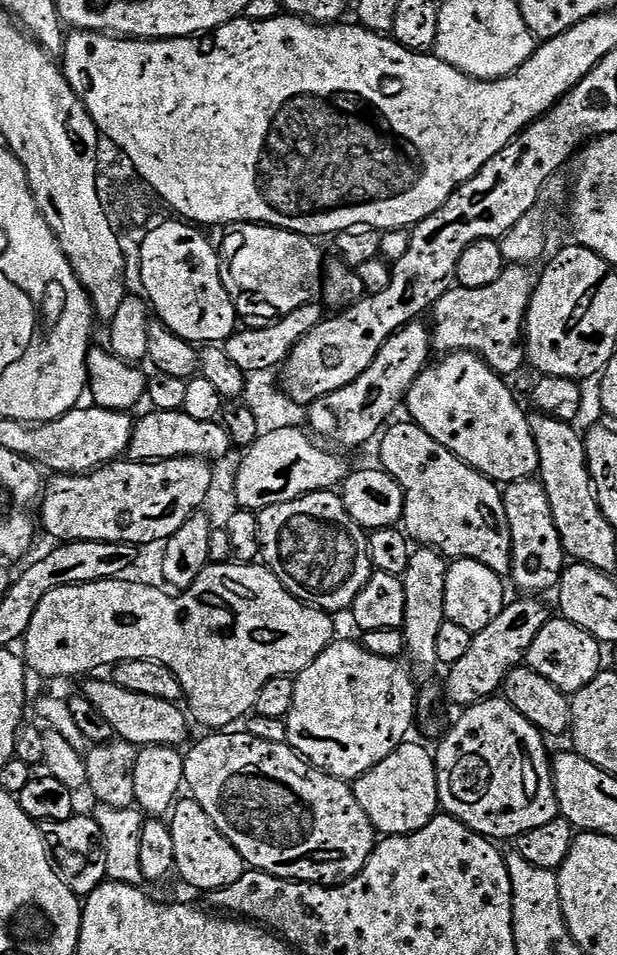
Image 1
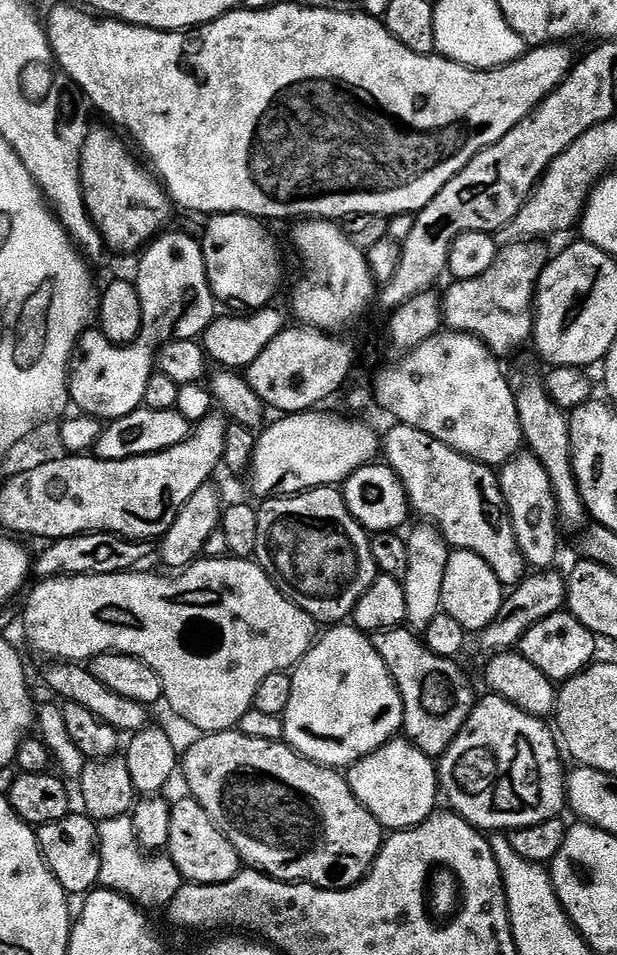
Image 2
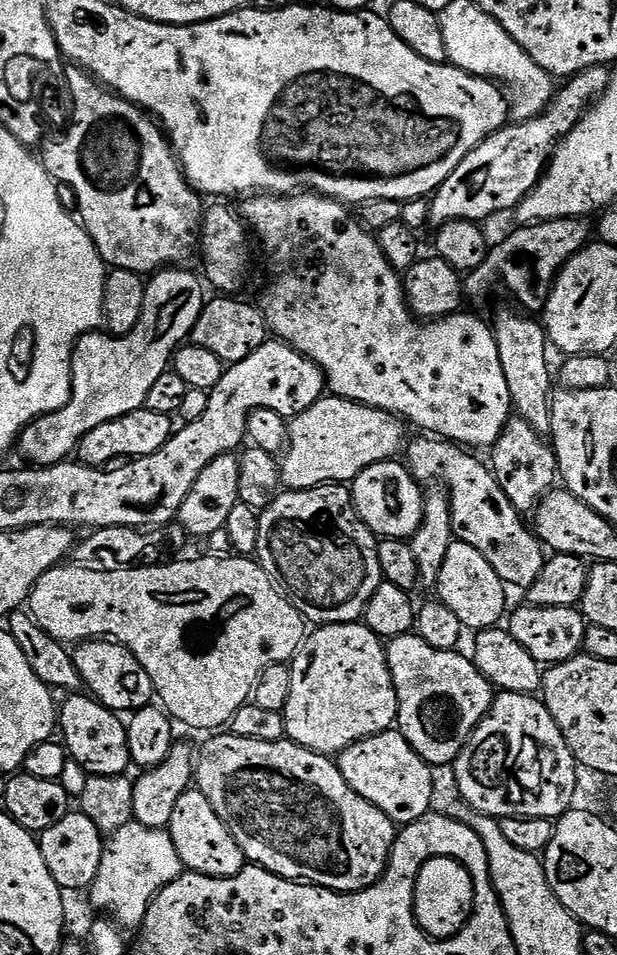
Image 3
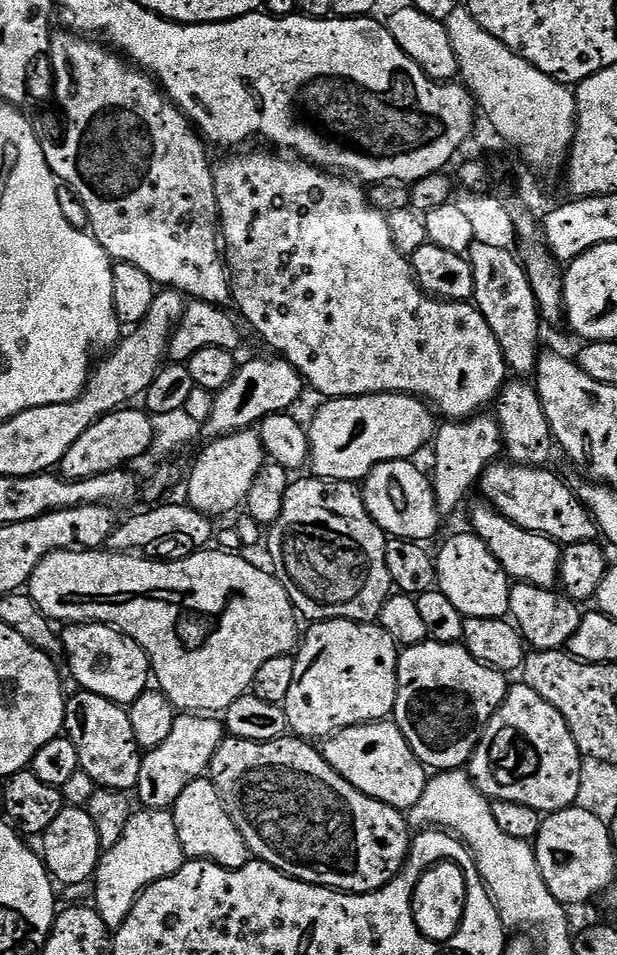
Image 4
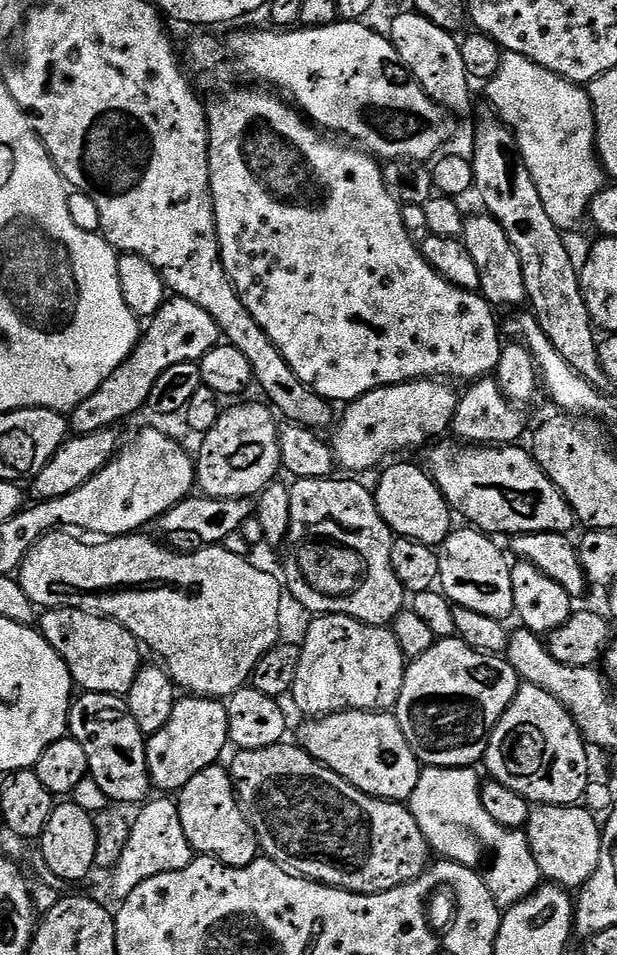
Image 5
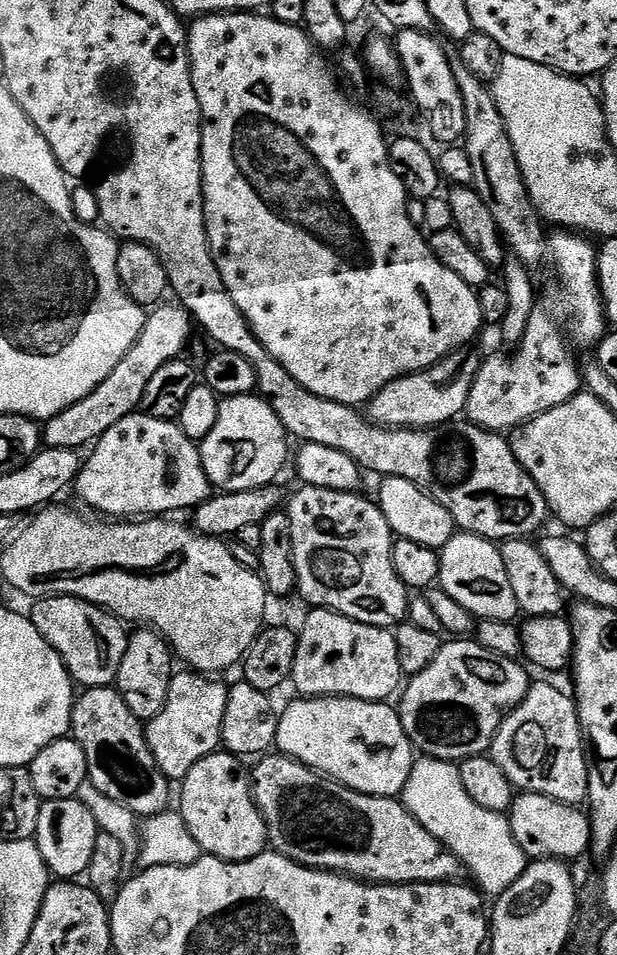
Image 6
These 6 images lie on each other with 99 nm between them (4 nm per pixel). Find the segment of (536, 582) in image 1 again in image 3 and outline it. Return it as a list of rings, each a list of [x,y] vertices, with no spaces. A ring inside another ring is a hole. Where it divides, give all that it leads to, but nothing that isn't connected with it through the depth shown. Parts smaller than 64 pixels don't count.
[[[513,415],[496,443],[491,445],[492,460],[490,467],[495,476],[498,486],[510,498],[513,506],[521,514],[535,513],[547,492],[553,491],[558,480],[558,469],[556,467],[556,453],[549,441],[541,433],[530,426],[520,415]]]

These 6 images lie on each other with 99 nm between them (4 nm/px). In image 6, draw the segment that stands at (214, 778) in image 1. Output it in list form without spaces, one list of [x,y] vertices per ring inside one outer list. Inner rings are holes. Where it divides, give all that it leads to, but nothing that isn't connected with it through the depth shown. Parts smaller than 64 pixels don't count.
[[[283,754],[265,755],[255,761],[256,769],[251,769],[250,779],[252,781],[252,797],[256,799],[258,810],[266,822],[268,831],[268,843],[271,851],[279,856],[290,858],[307,868],[320,868],[324,872],[339,872],[341,876],[350,876],[353,880],[362,880],[370,884],[447,884],[461,879],[462,865],[460,859],[452,853],[434,834],[430,834],[416,819],[408,812],[399,799],[391,796],[367,796],[361,792],[356,792],[352,788],[347,788],[345,784],[337,784],[335,780],[329,780],[326,776],[321,776],[313,768],[307,768],[305,764],[300,764],[297,760]]]

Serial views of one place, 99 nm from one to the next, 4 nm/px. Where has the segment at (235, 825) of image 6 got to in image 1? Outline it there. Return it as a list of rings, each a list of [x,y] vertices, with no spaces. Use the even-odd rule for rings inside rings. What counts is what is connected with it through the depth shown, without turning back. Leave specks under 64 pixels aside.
[[[184,798],[173,807],[170,813],[170,827],[174,838],[175,871],[192,888],[201,888],[205,894],[211,894],[217,888],[225,888],[246,871],[244,860],[238,850],[214,826],[214,822],[202,810],[202,806],[194,799]]]

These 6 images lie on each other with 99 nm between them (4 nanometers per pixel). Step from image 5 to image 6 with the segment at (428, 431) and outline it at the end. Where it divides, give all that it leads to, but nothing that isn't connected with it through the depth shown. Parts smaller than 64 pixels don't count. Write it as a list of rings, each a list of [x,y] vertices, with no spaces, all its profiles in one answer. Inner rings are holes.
[[[468,350],[450,353],[445,360],[439,360],[433,368],[421,372],[413,372],[390,382],[377,395],[373,396],[366,405],[366,415],[373,424],[383,424],[389,428],[436,428],[457,419],[456,415],[464,412],[464,407],[470,394],[470,386],[480,369],[480,360],[472,357]]]

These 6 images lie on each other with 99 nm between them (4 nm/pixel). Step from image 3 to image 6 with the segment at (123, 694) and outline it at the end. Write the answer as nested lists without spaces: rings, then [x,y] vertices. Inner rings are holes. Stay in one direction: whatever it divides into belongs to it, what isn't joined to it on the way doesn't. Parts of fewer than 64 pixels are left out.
[[[46,596],[37,599],[33,604],[36,605],[30,611],[32,625],[64,659],[68,674],[77,685],[84,684],[85,689],[115,685],[122,658],[126,658],[130,635],[129,629],[124,629],[127,627],[117,617],[96,604],[73,596]]]

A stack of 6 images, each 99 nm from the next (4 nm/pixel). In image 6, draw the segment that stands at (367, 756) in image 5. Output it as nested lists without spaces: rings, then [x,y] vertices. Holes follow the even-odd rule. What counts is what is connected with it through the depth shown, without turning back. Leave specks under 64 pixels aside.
[[[349,696],[296,698],[279,713],[275,747],[321,776],[367,796],[399,797],[410,778],[414,749],[391,703]]]

